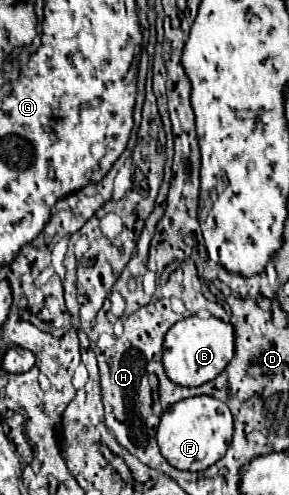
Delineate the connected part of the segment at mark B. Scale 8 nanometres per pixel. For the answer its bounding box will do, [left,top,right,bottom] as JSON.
[164,315,236,387]

